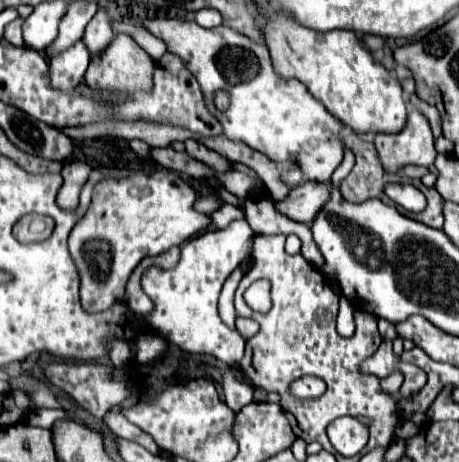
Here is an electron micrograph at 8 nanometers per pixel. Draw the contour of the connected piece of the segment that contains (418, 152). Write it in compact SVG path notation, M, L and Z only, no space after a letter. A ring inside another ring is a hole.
M411 109L407 125L397 135L377 135L375 147L379 161L387 173L397 173L397 167L405 165L431 165L437 157L433 135L427 119Z

